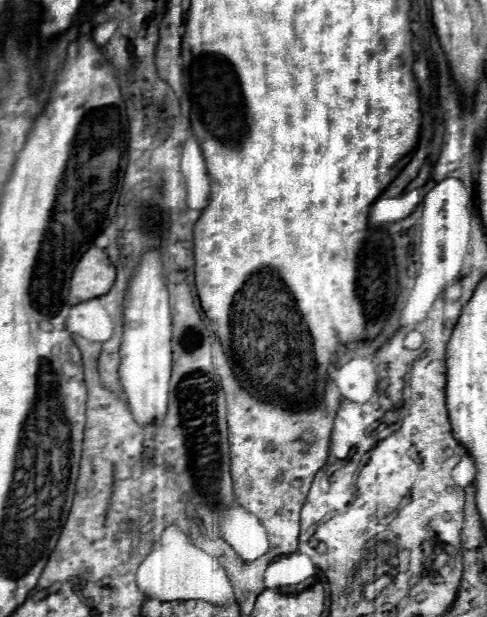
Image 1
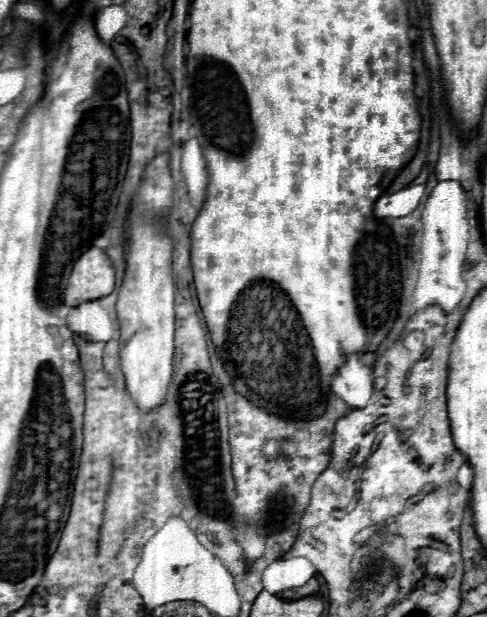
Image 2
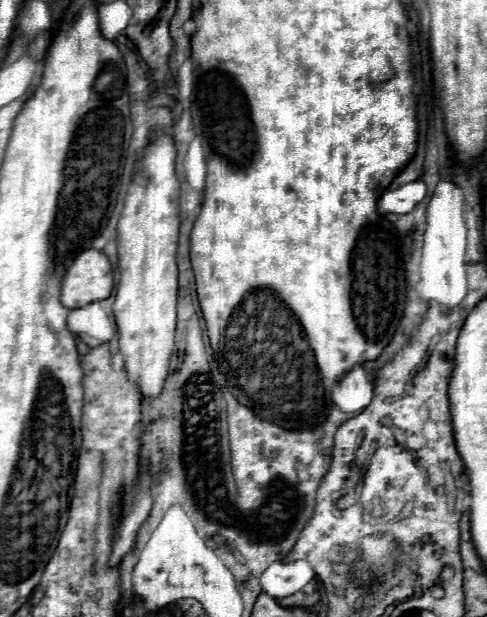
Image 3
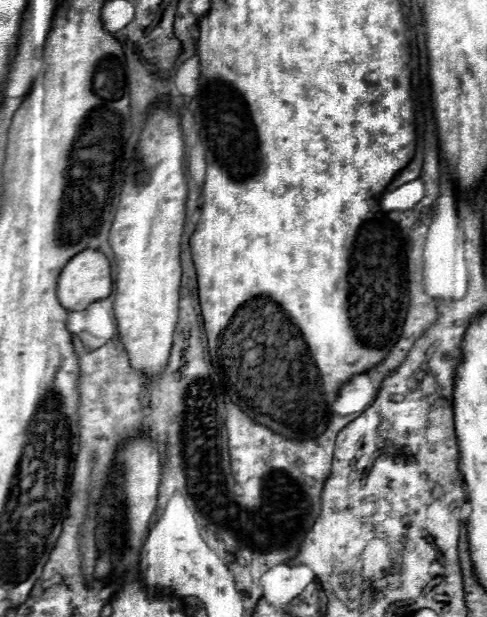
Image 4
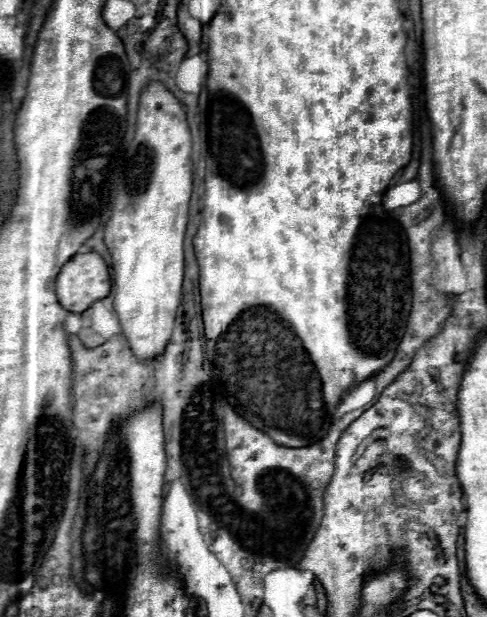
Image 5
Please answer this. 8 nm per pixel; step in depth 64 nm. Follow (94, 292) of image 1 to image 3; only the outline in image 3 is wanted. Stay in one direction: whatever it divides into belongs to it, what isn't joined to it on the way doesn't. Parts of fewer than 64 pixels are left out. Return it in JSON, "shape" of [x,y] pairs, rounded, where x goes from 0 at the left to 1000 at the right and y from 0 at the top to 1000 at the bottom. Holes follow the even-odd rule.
{"shape":[[[172,405],[152,418],[127,454],[123,489],[136,499],[168,499],[177,493],[214,486],[234,464],[230,428],[205,405]]]}

